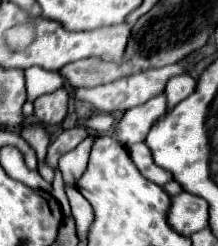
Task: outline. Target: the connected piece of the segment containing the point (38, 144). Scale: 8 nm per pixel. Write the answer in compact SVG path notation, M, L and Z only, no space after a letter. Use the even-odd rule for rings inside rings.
M24 124L24 128L20 128L22 138L26 138L30 142L30 146L36 150L38 160L44 162L46 160L46 148L48 148L48 134L42 126L32 126L32 124Z

